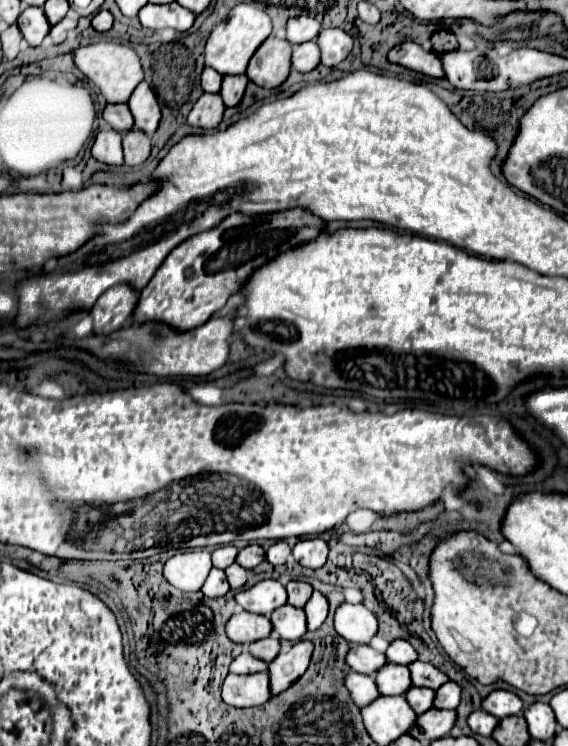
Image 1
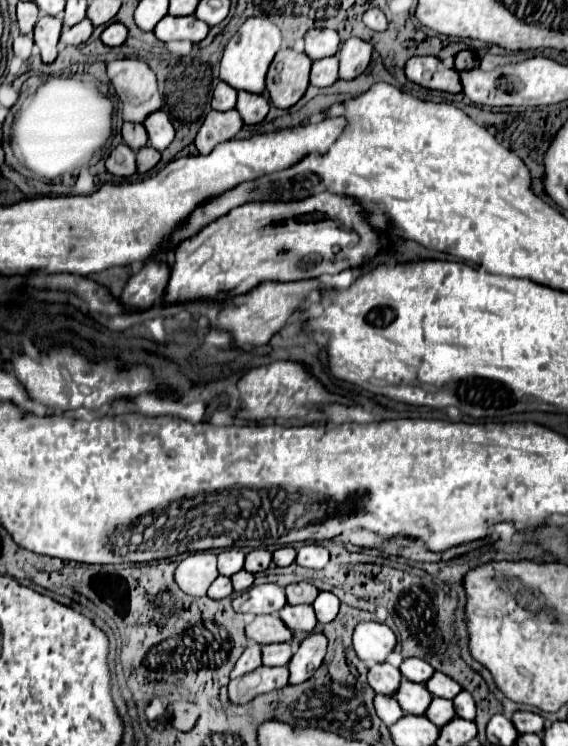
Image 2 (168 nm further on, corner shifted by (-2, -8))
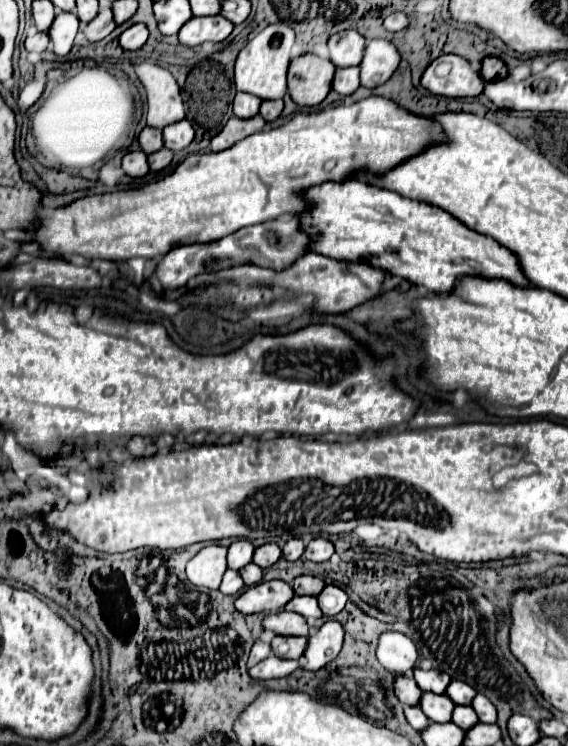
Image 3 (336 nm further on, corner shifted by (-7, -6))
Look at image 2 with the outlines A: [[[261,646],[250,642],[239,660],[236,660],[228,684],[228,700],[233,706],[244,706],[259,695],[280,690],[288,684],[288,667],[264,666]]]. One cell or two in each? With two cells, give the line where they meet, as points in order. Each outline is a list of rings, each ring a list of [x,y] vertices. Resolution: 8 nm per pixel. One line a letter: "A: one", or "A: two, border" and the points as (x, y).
A: two, border (262, 664), (240, 676), (230, 678)

